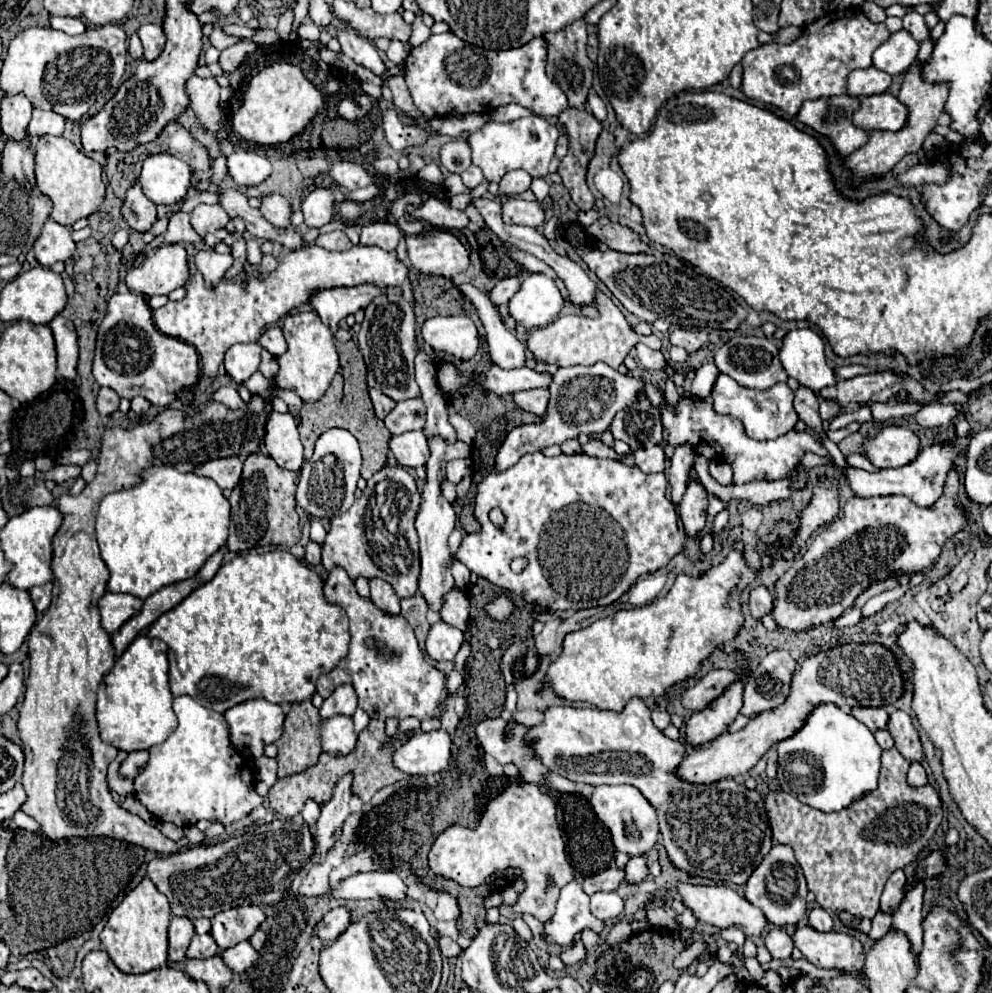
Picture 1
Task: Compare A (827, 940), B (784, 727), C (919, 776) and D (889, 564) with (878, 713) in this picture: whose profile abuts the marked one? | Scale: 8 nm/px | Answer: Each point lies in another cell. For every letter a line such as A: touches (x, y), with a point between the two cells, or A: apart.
A: apart
B: touches (869, 706)
C: apart
D: apart

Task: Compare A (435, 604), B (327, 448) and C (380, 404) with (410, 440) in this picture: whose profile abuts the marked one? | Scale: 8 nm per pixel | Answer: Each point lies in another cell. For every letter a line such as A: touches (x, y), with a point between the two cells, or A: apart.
A: touches (429, 452)
B: apart
C: apart

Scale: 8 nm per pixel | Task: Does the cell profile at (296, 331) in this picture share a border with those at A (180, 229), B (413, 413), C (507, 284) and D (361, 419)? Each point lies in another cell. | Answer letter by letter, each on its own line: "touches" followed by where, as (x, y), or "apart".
A: apart
B: apart
C: apart
D: touches (334, 375)

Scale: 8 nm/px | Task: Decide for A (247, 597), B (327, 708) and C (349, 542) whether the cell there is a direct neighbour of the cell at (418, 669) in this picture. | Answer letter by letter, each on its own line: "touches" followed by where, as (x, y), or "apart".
A: touches (349, 632)
B: touches (352, 688)
C: touches (344, 570)

